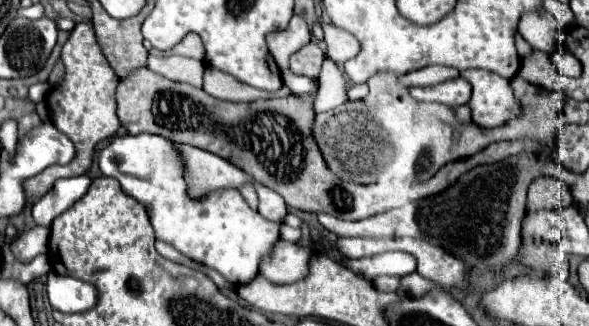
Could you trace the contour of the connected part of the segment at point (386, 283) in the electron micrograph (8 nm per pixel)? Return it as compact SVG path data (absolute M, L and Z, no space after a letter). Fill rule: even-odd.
M380 276L380 278L374 280L376 288L386 290L386 292L396 292L396 290L398 290L398 282L400 282L400 280L394 278L394 276Z

